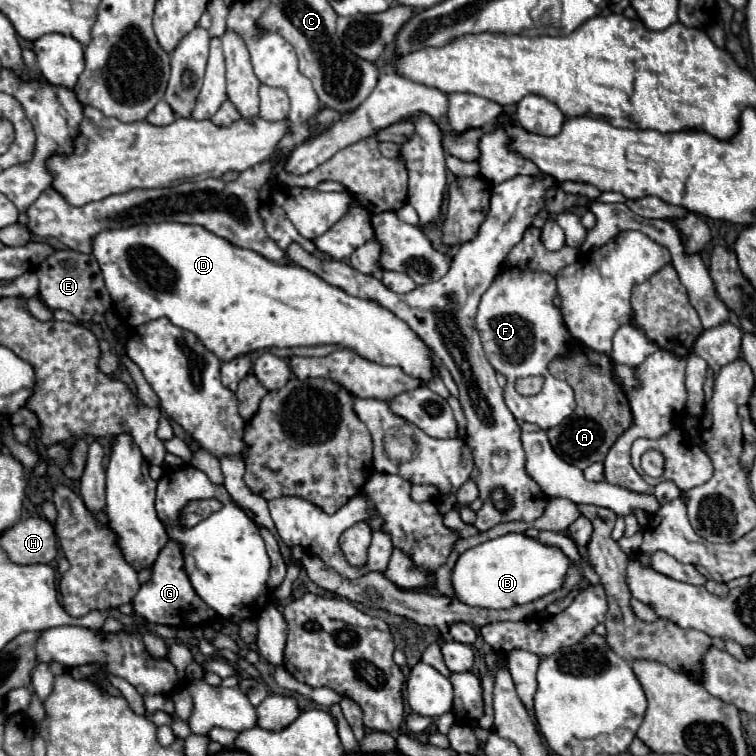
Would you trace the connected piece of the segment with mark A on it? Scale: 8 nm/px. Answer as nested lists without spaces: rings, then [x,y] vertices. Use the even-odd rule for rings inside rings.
[[[571,342],[569,352],[549,364],[549,372],[555,378],[569,382],[577,398],[577,408],[573,416],[559,426],[547,430],[553,450],[559,458],[577,466],[579,470],[585,470],[593,462],[603,462],[611,444],[625,432],[625,428],[631,426],[631,410],[625,392],[619,382],[613,380],[613,360],[607,354],[585,348],[581,342]]]

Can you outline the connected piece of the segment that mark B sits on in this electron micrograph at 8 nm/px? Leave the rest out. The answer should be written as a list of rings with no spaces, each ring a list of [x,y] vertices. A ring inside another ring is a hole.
[[[505,534],[465,550],[451,570],[451,586],[455,598],[467,606],[503,610],[513,604],[533,602],[559,588],[563,572],[567,572],[567,560],[559,548],[543,546],[525,534]]]

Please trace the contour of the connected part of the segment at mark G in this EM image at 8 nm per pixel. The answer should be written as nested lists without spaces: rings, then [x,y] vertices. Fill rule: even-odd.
[[[169,540],[165,544],[165,548],[159,552],[159,558],[155,560],[155,564],[151,568],[151,578],[135,594],[133,606],[135,606],[137,616],[141,616],[149,622],[155,622],[155,624],[165,624],[165,626],[175,626],[175,628],[205,626],[205,624],[213,624],[217,618],[215,610],[209,608],[193,590],[193,586],[185,574],[181,544],[175,540]]]

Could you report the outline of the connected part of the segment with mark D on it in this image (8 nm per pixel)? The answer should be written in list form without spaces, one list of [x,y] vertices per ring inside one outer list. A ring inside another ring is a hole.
[[[139,224],[131,228],[105,230],[93,240],[93,256],[97,258],[105,286],[113,300],[113,310],[127,328],[137,328],[159,316],[167,316],[175,326],[195,332],[199,340],[221,362],[237,356],[269,350],[273,346],[317,346],[337,344],[359,352],[377,364],[399,366],[409,376],[419,376],[423,382],[435,378],[431,350],[399,320],[393,312],[371,300],[349,296],[341,288],[327,284],[317,274],[297,264],[277,264],[257,252],[235,248],[231,242],[193,224]]]

